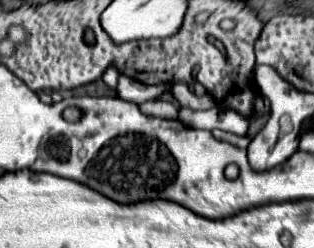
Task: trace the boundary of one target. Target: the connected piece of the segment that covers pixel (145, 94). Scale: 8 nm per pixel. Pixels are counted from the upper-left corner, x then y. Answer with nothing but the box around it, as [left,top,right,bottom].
[117,76,165,104]

